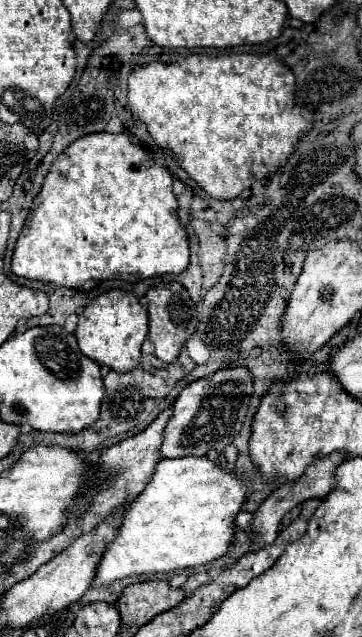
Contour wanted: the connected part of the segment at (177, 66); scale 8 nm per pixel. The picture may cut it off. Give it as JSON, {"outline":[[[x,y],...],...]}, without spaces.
{"outline":[[[226,53],[226,55],[218,55],[218,57],[210,57],[210,55],[188,55],[184,59],[180,59],[180,63],[160,63],[160,61],[152,61],[150,65],[144,65],[144,67],[138,67],[130,79],[128,79],[128,103],[130,103],[130,109],[134,115],[138,115],[150,135],[154,137],[154,141],[162,147],[162,149],[168,149],[172,151],[176,157],[178,157],[178,163],[180,167],[214,199],[226,199],[226,201],[232,201],[236,199],[244,189],[250,189],[252,183],[256,179],[266,179],[270,175],[274,175],[280,167],[286,165],[286,161],[290,159],[290,155],[294,153],[296,145],[300,143],[302,135],[306,135],[312,127],[314,127],[314,121],[312,121],[312,115],[308,109],[304,107],[298,107],[296,105],[296,79],[294,79],[294,73],[290,71],[290,67],[286,67],[282,61],[278,61],[276,57],[272,55],[248,55],[248,53]]]}

